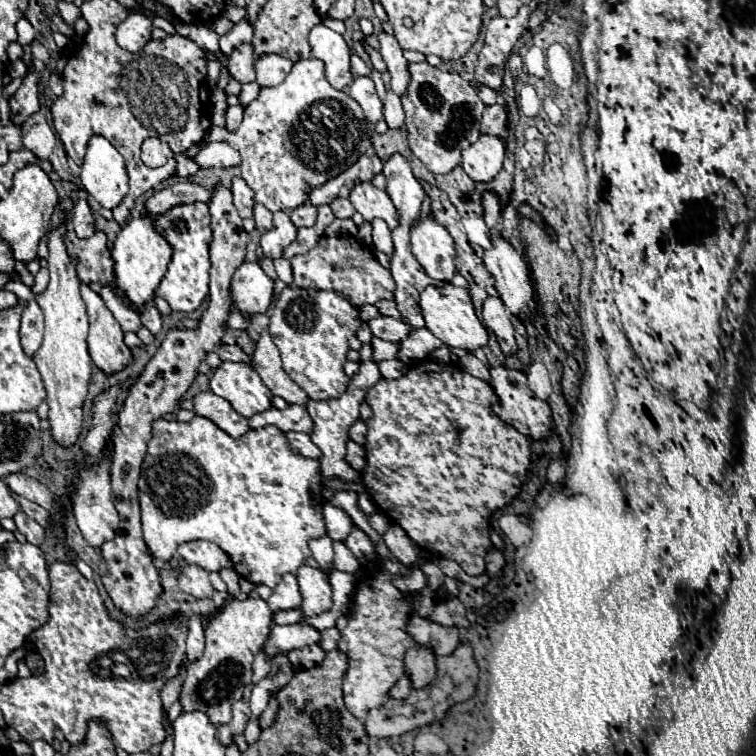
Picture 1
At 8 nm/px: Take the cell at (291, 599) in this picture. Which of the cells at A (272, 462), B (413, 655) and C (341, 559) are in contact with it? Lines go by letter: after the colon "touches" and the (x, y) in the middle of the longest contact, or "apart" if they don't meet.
A: touches (282, 578)
B: apart
C: apart

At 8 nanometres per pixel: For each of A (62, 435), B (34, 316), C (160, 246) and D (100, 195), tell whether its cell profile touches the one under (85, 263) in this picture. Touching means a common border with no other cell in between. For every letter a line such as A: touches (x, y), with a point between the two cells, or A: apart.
A: touches (69, 255)
B: apart
C: touches (113, 266)
D: apart

